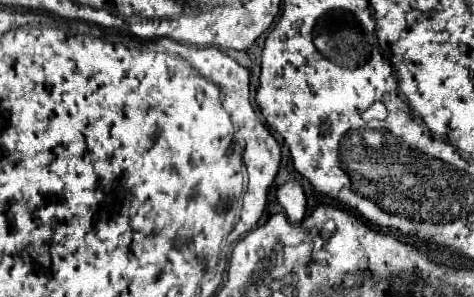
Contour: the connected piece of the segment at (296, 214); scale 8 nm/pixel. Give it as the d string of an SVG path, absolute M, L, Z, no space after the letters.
M288 181L278 187L278 203L286 209L286 215L292 223L300 223L306 215L306 197L298 181Z

